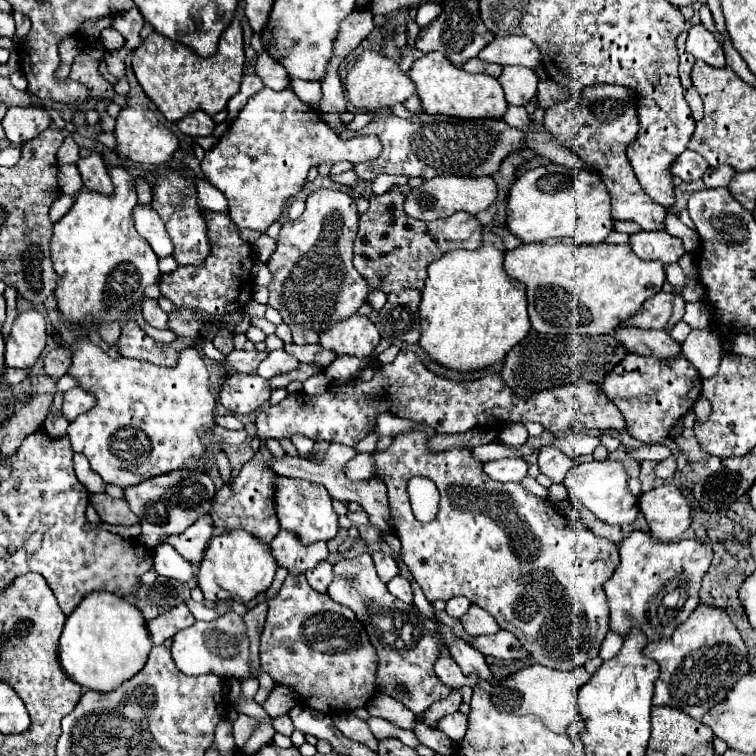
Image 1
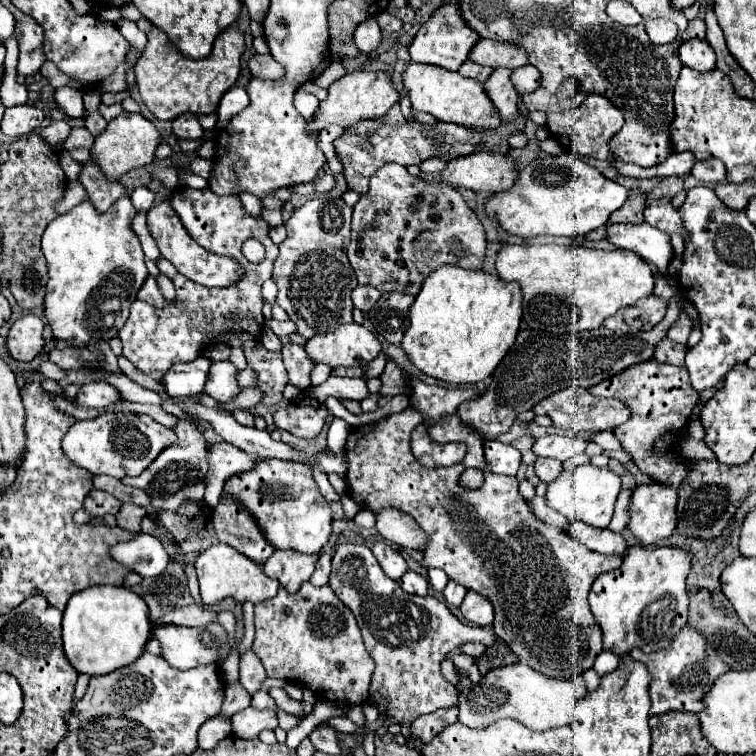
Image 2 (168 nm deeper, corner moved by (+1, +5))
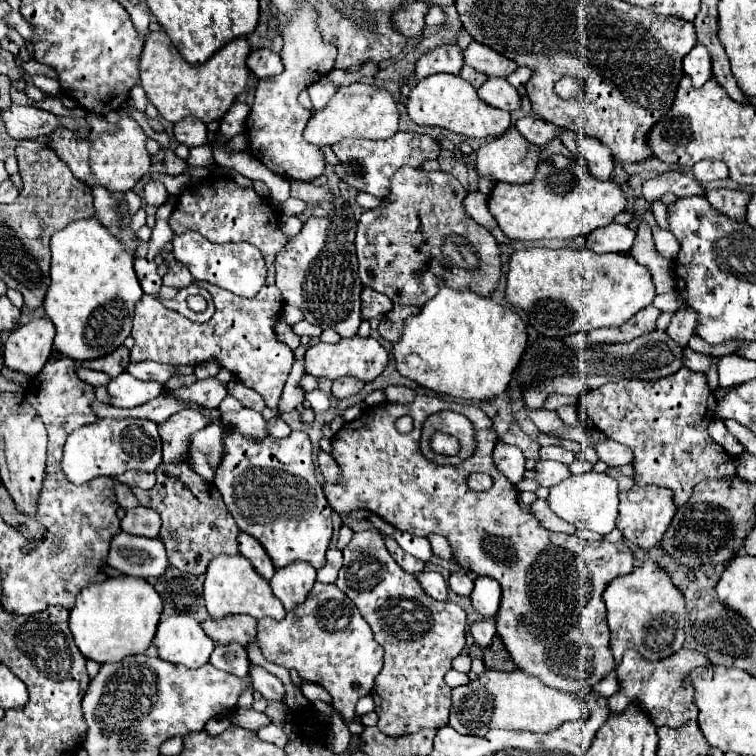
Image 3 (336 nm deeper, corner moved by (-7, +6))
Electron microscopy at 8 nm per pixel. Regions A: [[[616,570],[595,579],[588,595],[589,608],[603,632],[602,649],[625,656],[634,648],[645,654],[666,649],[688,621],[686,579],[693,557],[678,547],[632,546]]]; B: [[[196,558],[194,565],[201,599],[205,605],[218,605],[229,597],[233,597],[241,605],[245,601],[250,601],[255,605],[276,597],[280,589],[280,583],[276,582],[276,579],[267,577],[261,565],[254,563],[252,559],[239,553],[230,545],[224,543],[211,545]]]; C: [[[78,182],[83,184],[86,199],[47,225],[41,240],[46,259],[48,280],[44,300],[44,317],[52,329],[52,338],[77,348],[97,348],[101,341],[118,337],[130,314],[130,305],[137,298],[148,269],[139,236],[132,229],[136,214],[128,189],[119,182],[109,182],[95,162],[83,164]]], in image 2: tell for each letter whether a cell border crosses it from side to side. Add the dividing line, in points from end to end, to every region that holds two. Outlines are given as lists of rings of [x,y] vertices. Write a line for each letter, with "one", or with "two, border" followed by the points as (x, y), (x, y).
A: one
B: one
C: two, border (128, 193), (121, 196), (104, 212), (98, 212), (86, 197)

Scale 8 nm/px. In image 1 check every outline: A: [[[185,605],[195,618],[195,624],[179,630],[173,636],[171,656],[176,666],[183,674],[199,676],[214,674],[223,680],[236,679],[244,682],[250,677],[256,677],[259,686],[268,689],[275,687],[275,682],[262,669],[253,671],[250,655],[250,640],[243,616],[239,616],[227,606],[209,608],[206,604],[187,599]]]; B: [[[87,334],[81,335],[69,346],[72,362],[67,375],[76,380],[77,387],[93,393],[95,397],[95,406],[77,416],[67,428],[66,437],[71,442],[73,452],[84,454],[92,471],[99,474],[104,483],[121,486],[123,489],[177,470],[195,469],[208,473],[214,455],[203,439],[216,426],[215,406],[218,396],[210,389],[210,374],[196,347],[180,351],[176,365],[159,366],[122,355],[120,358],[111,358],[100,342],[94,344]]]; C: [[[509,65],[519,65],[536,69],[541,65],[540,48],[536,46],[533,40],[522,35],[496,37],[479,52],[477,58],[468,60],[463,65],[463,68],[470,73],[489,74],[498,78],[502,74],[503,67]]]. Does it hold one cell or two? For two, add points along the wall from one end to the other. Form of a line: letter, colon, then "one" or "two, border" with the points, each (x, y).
A: two, border (229, 611), (209, 620), (195, 621)
B: one
C: two, border (477, 58), (479, 57), (483, 61), (498, 63), (502, 67)

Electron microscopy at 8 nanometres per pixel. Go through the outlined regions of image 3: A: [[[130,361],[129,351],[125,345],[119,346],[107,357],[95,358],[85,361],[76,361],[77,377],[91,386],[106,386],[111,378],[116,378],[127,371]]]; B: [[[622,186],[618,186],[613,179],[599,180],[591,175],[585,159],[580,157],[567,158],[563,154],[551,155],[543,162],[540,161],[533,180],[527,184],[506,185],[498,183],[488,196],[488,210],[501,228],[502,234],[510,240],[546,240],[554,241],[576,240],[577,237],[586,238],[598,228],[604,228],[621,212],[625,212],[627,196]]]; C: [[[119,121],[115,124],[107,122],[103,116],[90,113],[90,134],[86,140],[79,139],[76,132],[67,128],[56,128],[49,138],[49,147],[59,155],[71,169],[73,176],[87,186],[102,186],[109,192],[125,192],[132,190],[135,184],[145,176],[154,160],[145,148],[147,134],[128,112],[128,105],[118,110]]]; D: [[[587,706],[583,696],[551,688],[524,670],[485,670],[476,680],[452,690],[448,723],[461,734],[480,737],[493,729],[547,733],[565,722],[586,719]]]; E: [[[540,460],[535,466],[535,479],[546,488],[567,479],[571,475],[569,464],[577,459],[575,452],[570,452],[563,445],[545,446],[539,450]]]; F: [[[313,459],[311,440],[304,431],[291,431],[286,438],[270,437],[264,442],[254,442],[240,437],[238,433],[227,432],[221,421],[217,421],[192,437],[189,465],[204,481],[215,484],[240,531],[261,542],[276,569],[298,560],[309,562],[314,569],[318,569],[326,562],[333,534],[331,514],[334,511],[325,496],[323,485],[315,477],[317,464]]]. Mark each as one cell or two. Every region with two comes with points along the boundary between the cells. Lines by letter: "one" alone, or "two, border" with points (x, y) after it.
A: two, border (77, 366), (103, 371), (110, 378)
B: one
C: one
D: one
E: two, border (540, 459), (546, 458), (561, 461), (567, 467)
F: two, border (227, 432), (224, 437), (225, 454), (214, 471), (212, 482)

